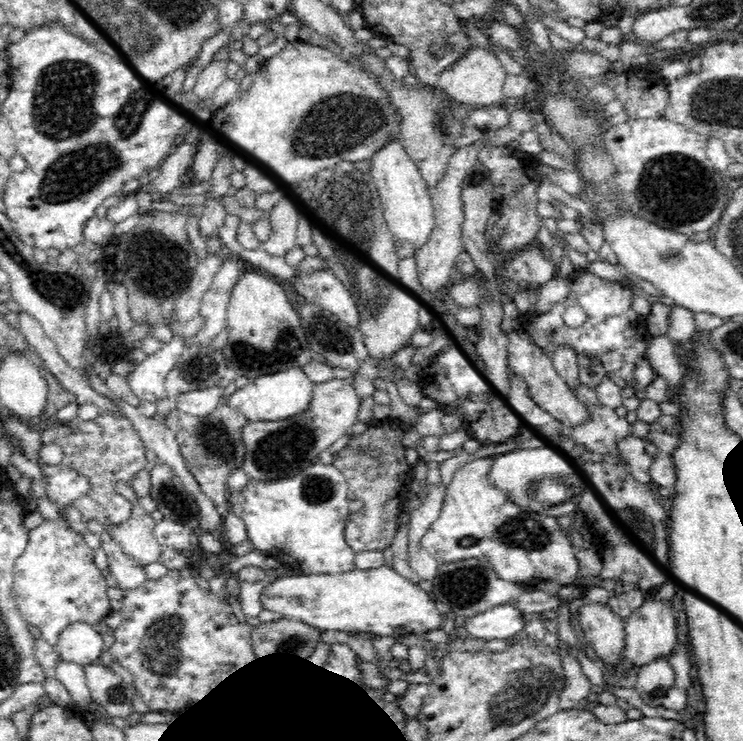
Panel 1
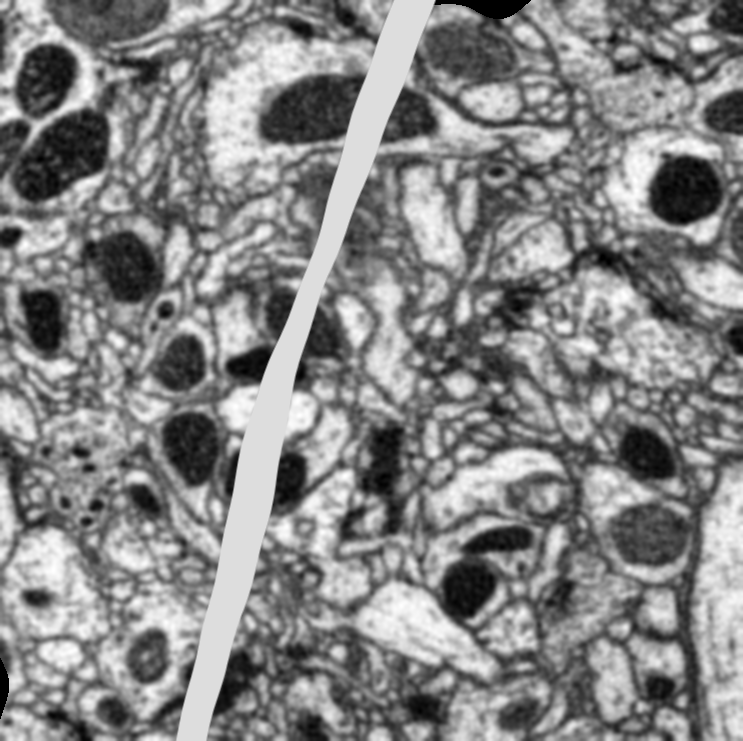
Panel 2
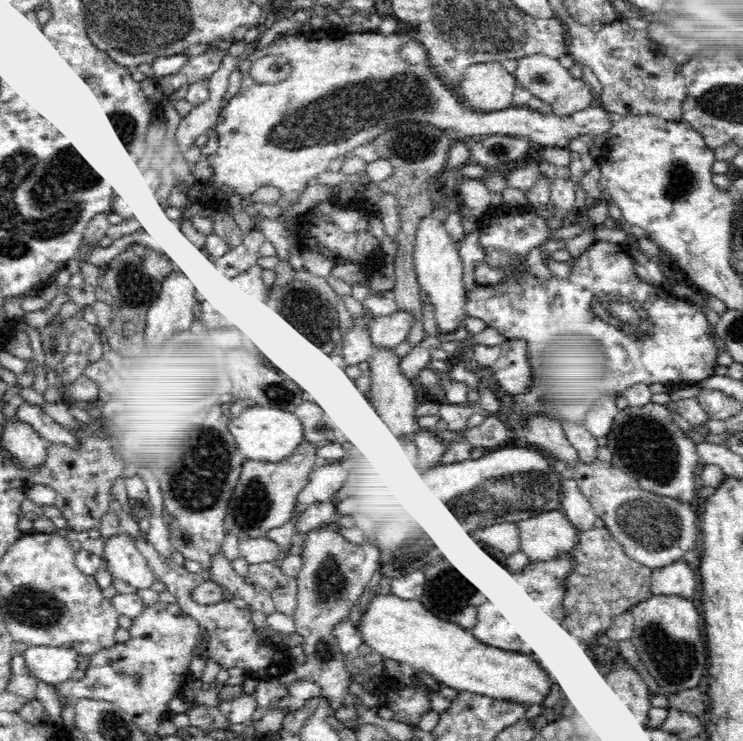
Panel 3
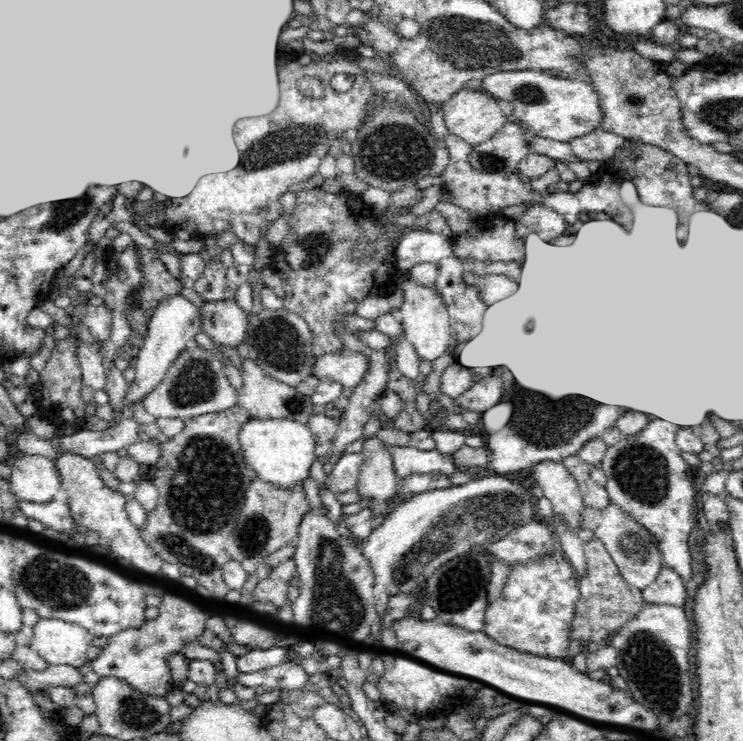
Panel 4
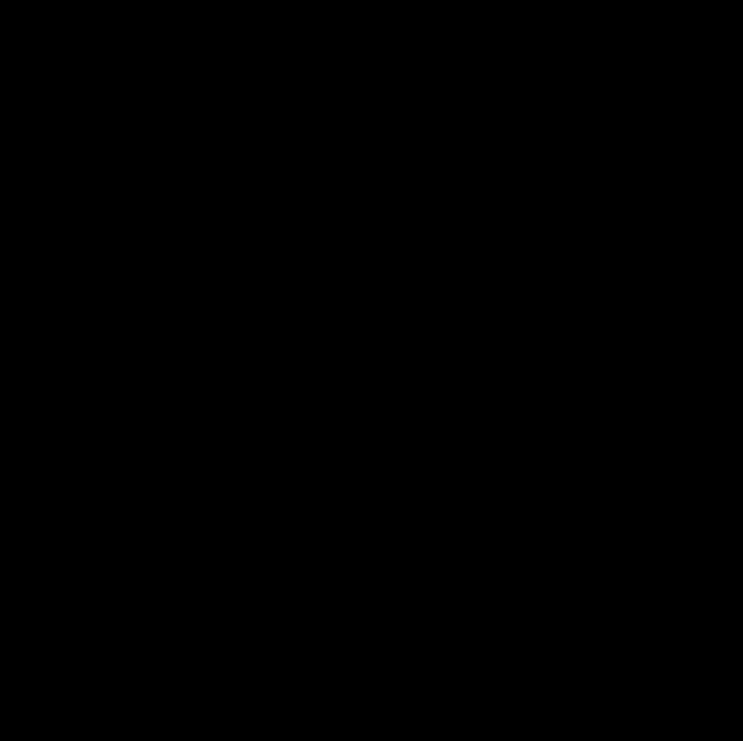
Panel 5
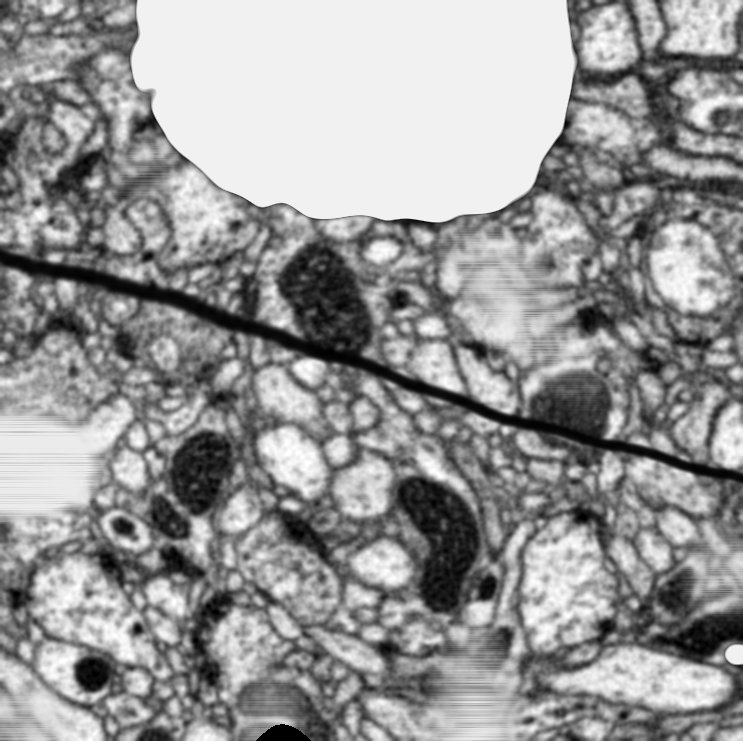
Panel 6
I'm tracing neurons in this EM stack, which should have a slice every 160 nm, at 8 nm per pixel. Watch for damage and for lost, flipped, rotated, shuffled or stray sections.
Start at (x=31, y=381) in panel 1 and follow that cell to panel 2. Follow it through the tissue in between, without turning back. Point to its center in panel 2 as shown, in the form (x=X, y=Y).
(x=13, y=416)

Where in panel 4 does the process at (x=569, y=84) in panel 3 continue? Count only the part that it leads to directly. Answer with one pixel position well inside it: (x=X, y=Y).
(x=556, y=109)

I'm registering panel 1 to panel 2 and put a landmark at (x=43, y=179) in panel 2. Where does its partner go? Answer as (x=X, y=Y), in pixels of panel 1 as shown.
(x=66, y=185)

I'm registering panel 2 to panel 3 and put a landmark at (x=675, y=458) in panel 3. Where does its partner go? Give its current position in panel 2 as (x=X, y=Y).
(x=683, y=472)

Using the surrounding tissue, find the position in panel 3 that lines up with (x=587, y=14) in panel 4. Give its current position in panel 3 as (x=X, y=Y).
(x=597, y=4)

